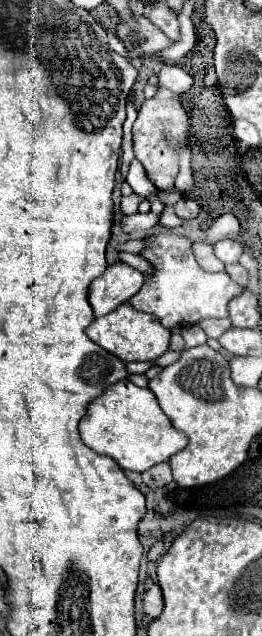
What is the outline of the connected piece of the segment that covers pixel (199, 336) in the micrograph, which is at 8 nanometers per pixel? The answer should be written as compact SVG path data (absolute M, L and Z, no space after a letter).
M195 324L183 326L183 328L181 328L181 336L183 336L183 340L185 340L185 348L195 348L195 346L199 346L199 344L205 344L205 340L207 340L205 332L203 332L199 326L195 326Z

